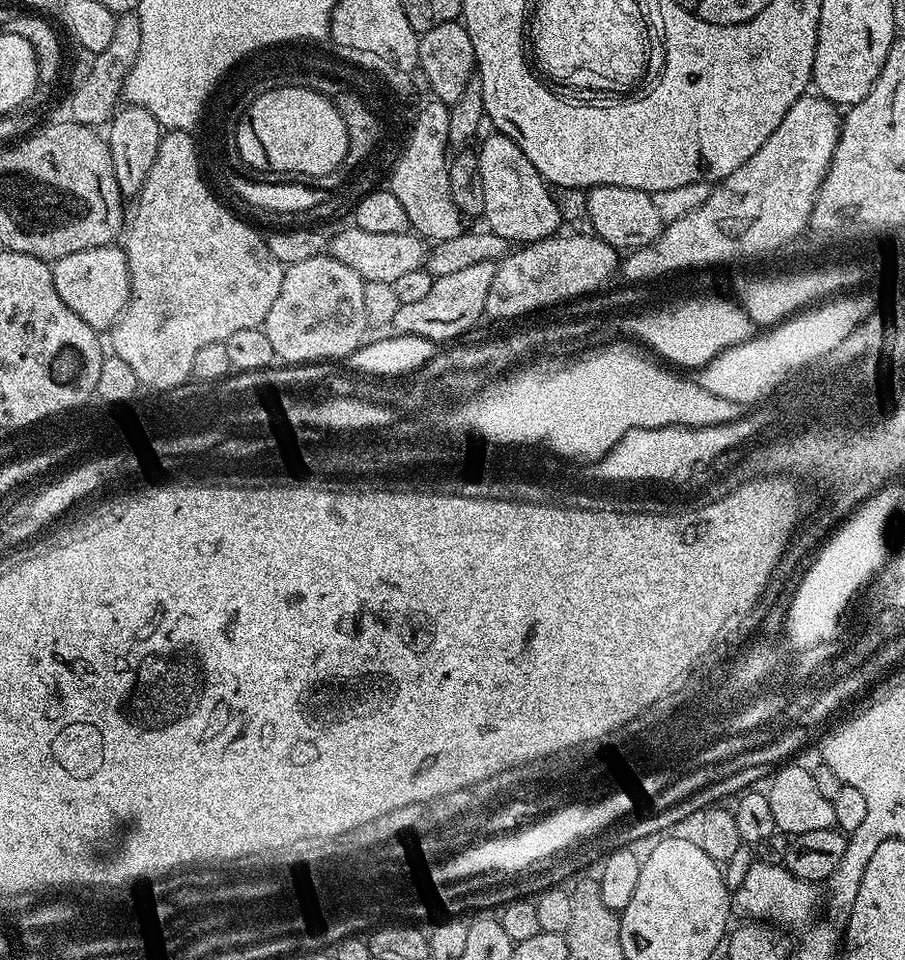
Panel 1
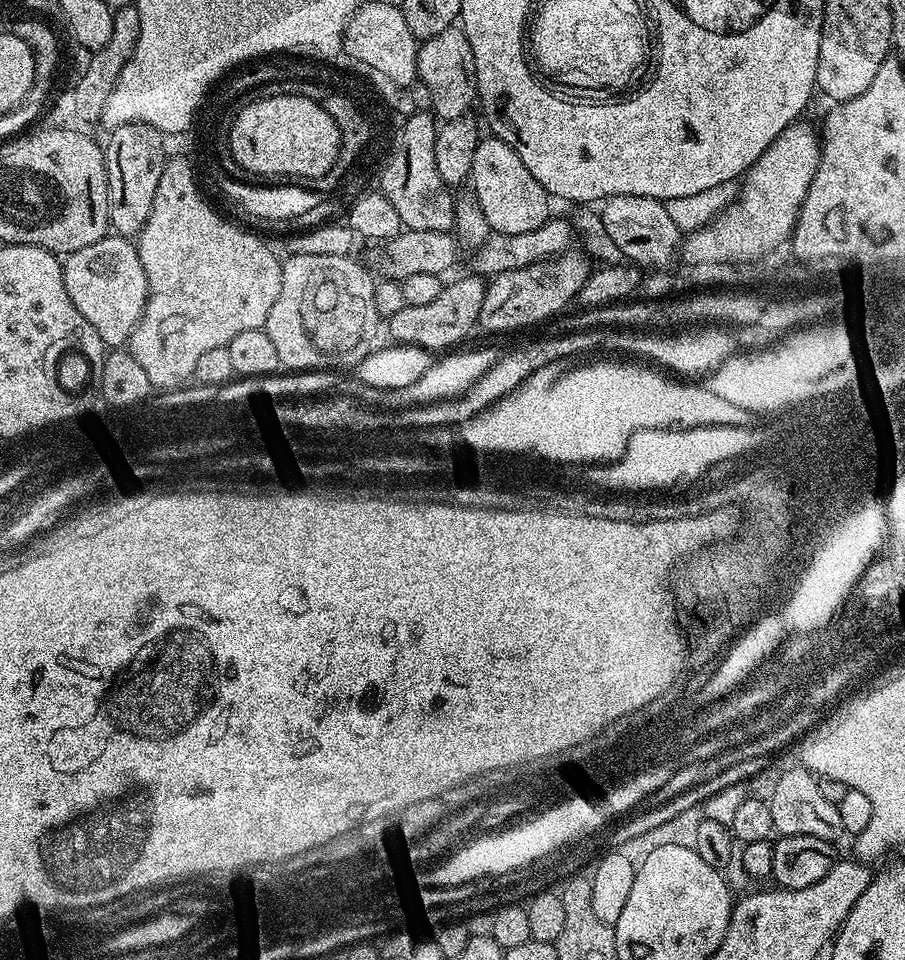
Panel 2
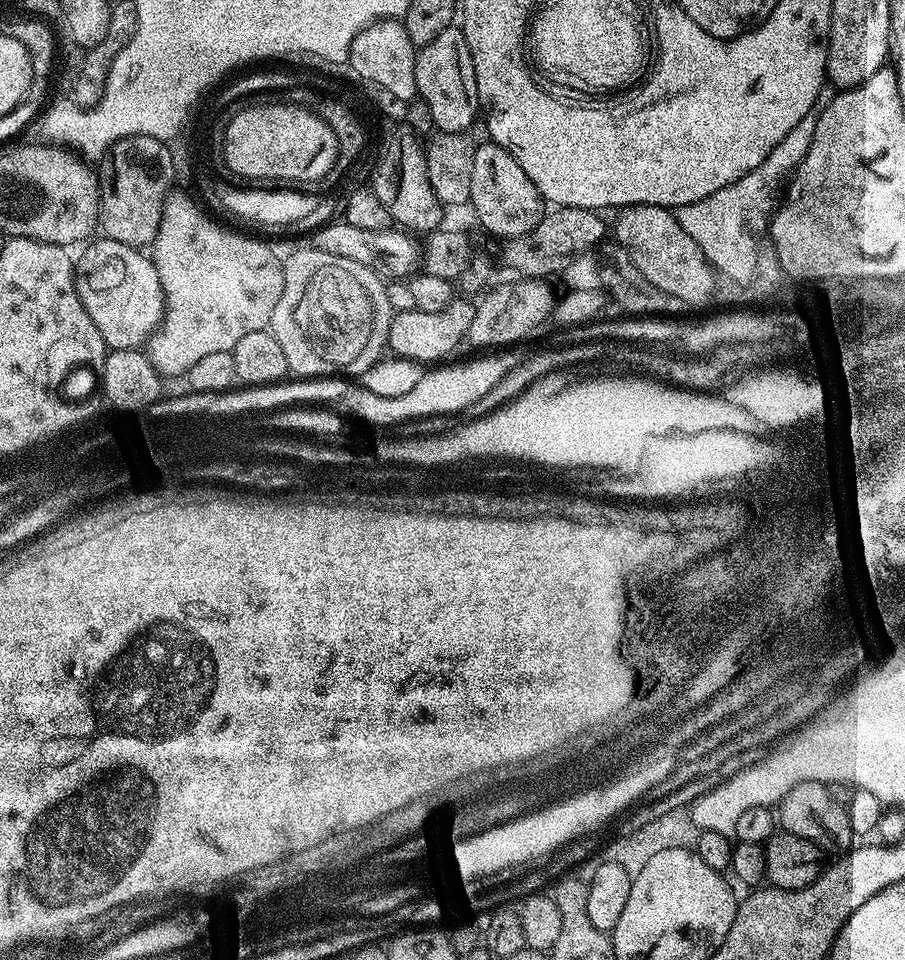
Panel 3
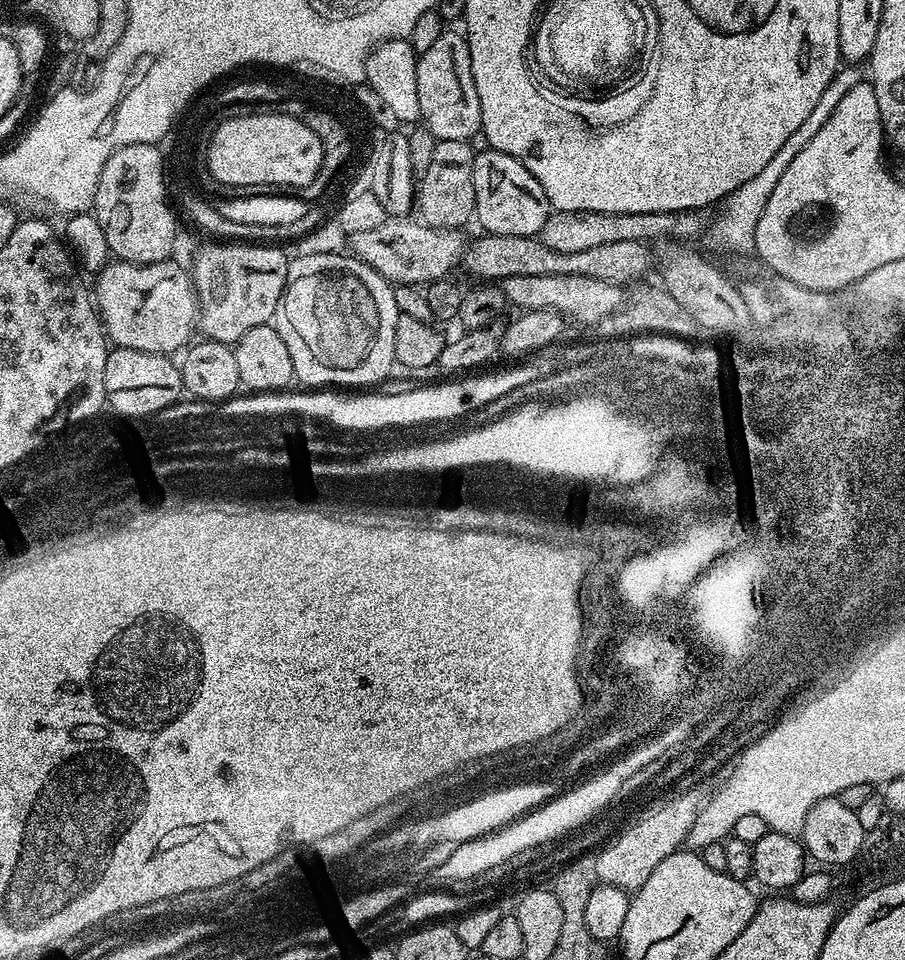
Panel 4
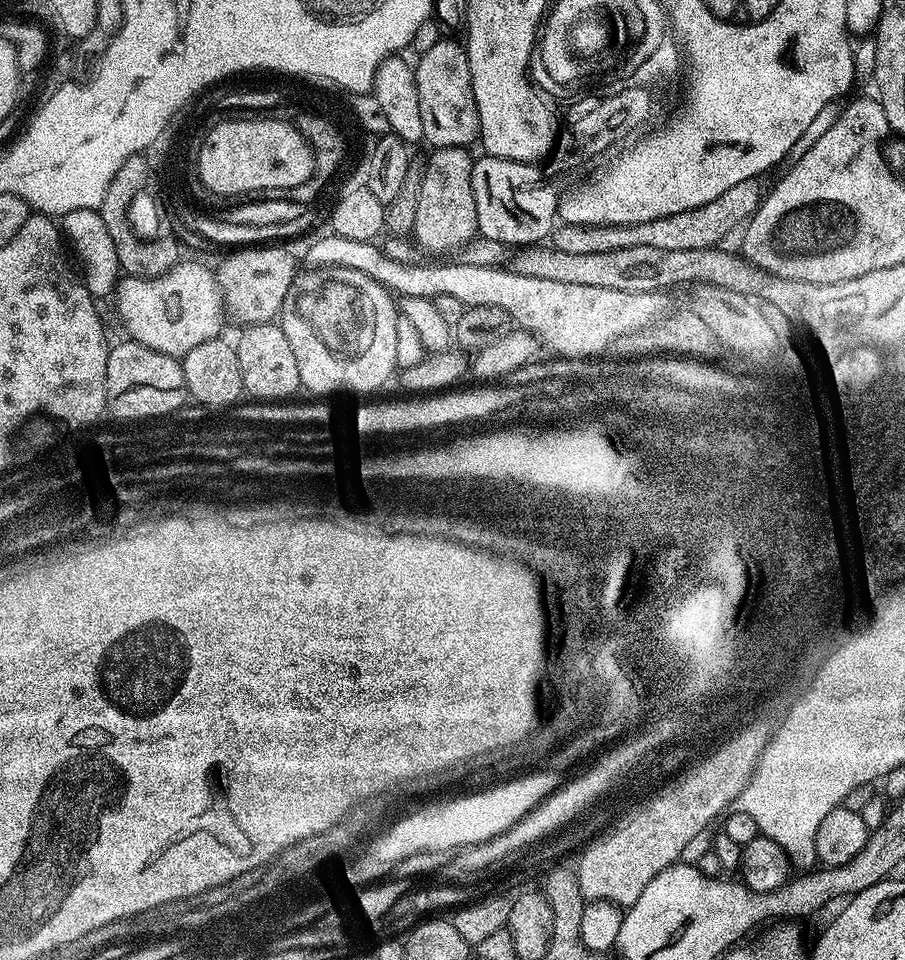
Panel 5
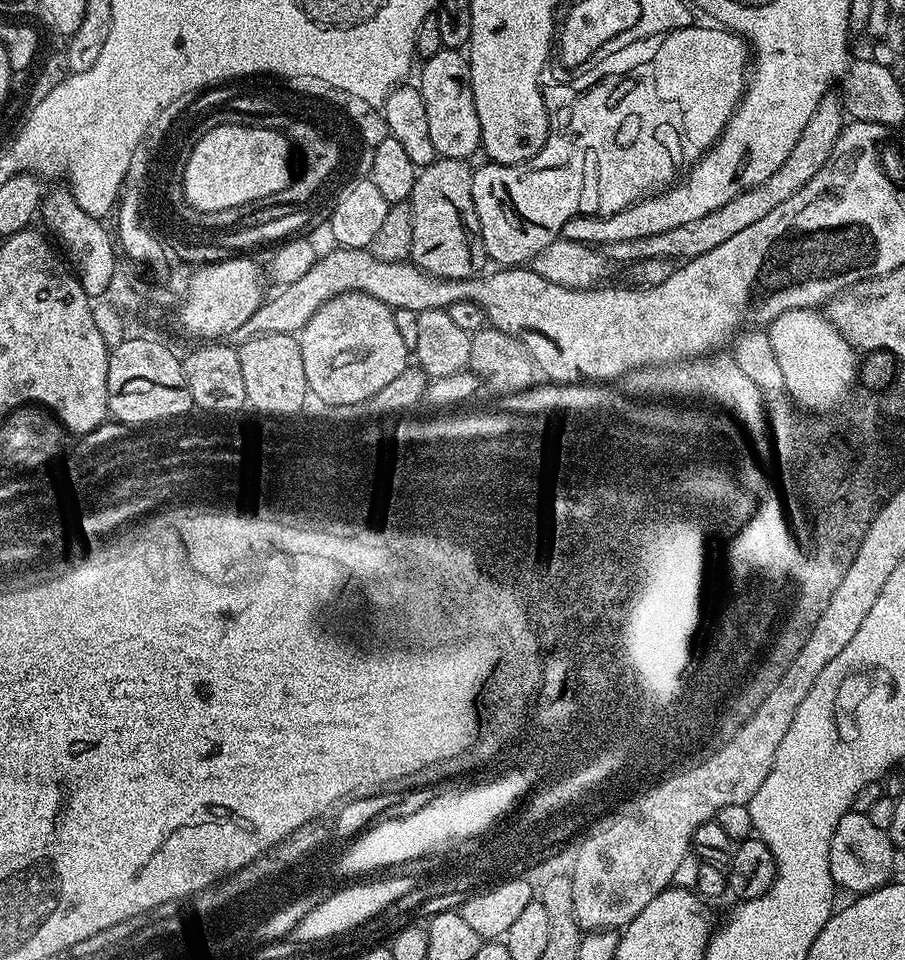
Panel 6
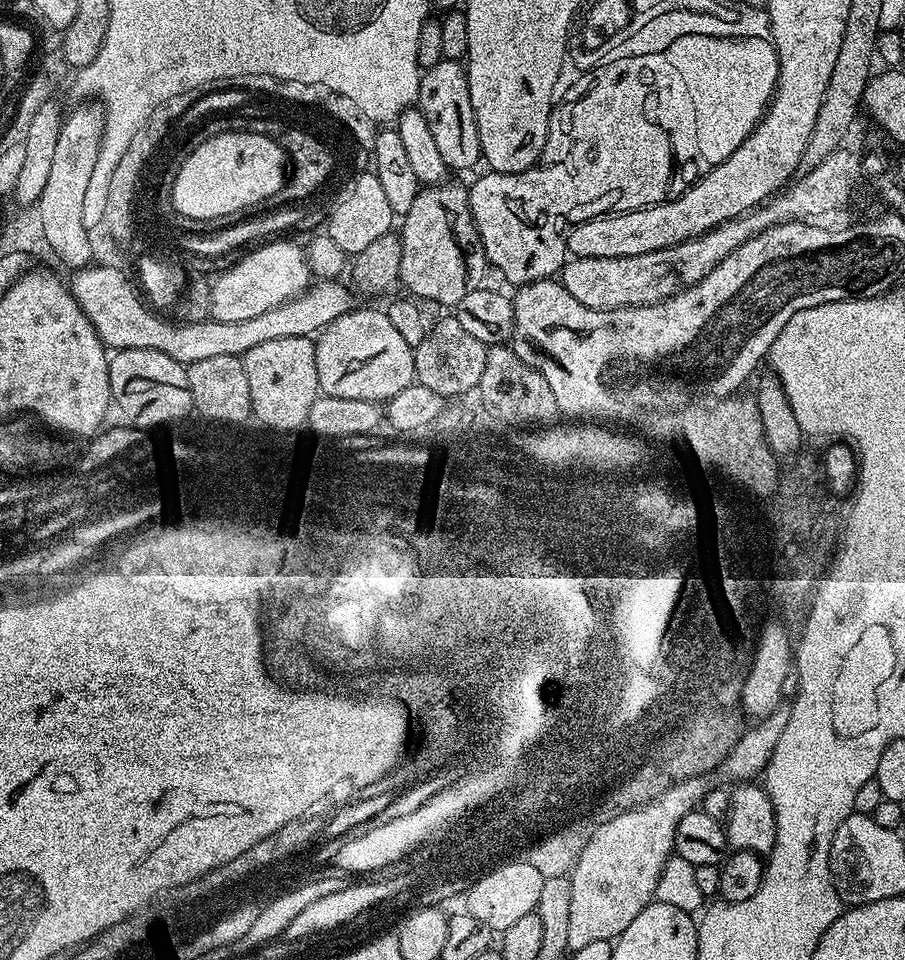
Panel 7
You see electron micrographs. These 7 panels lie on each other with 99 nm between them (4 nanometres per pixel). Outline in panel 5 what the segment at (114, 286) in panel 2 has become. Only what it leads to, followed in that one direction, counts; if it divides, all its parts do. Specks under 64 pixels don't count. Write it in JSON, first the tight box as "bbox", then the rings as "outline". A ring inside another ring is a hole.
{"bbox":[118,259,226,358],"outline":[[[181,259],[169,272],[155,278],[128,276],[118,284],[120,294],[120,316],[128,327],[127,335],[142,346],[150,346],[150,350],[158,350],[167,356],[182,358],[194,346],[202,346],[202,342],[217,339],[224,328],[226,303],[220,289],[220,282],[215,271],[212,272],[204,264],[196,260]]]}

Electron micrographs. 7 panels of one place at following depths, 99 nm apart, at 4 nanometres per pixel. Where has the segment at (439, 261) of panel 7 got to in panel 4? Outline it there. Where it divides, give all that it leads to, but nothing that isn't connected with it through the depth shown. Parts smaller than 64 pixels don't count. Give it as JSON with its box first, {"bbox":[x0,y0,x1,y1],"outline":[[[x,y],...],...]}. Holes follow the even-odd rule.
{"bbox":[416,140,476,230],"outline":[[[437,140],[434,146],[434,154],[431,157],[430,166],[427,167],[426,176],[419,180],[416,194],[416,204],[419,219],[431,228],[451,230],[463,229],[463,224],[473,219],[476,211],[476,199],[474,198],[474,158],[476,153],[467,140]]]}

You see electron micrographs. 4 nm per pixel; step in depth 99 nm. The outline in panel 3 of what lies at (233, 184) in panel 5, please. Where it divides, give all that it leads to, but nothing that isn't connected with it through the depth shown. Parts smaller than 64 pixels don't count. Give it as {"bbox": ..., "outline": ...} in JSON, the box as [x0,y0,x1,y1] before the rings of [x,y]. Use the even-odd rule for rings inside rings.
{"bbox":[223,104,337,182],"outline":[[[268,104],[248,107],[229,121],[223,133],[223,156],[225,166],[227,166],[233,174],[243,176],[248,182],[268,182],[264,180],[282,180],[278,182],[288,182],[284,180],[317,180],[317,182],[320,182],[333,171],[337,155],[334,130],[330,130],[330,126],[326,126],[326,122],[322,122],[322,118],[318,118],[315,111],[302,108],[298,105]]]}

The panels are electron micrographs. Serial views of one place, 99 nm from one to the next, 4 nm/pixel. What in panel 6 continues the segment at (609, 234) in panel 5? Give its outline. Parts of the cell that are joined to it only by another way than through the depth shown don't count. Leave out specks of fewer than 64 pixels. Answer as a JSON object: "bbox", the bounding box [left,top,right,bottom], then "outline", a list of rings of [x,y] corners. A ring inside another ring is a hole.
{"bbox":[606,94,846,266],"outline":[[[835,94],[824,96],[822,102],[818,102],[818,110],[810,114],[810,122],[806,122],[794,150],[790,150],[790,158],[786,158],[786,162],[782,162],[782,166],[778,166],[778,170],[774,170],[774,174],[770,174],[766,182],[738,194],[733,200],[726,202],[726,206],[718,206],[718,210],[710,210],[710,214],[694,218],[694,222],[686,222],[686,226],[674,226],[674,230],[650,234],[646,238],[610,242],[606,246],[607,259],[628,266],[646,258],[683,262],[698,258],[702,254],[710,254],[714,246],[722,246],[722,242],[734,238],[734,234],[746,230],[746,226],[754,226],[754,222],[766,218],[770,210],[782,206],[782,202],[786,202],[790,194],[802,190],[802,186],[806,186],[806,182],[810,182],[810,178],[814,178],[814,174],[818,174],[818,170],[826,166],[845,123],[846,111],[841,97],[839,95],[836,97]]]}

